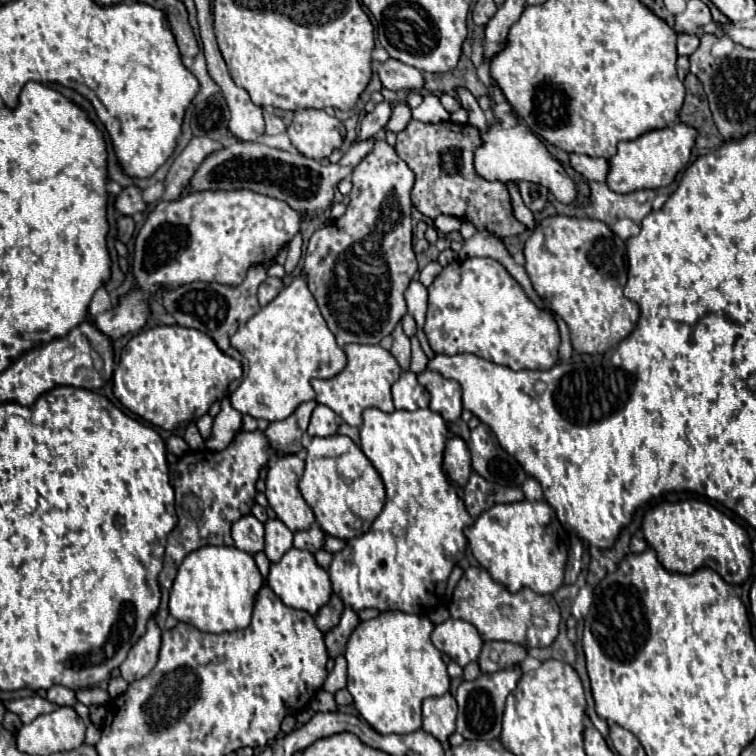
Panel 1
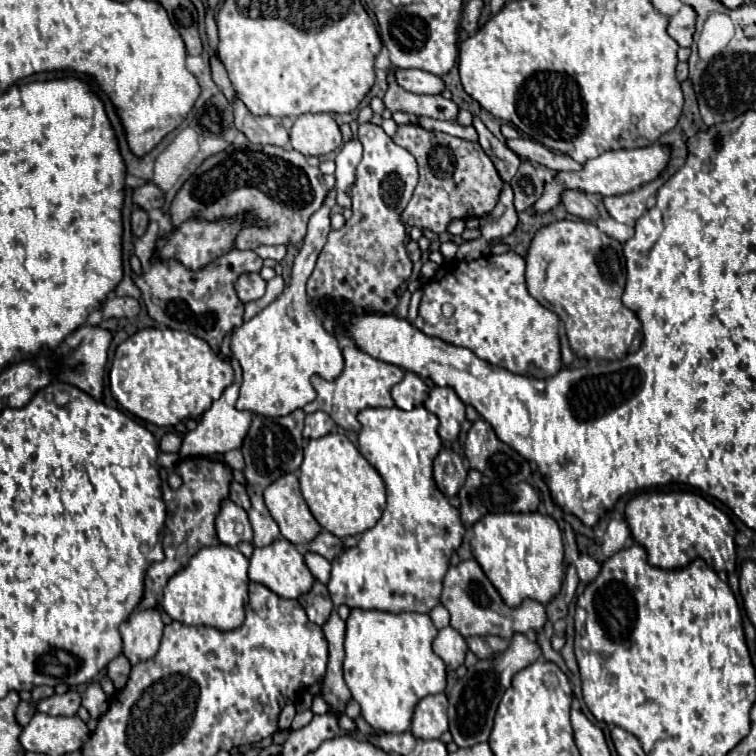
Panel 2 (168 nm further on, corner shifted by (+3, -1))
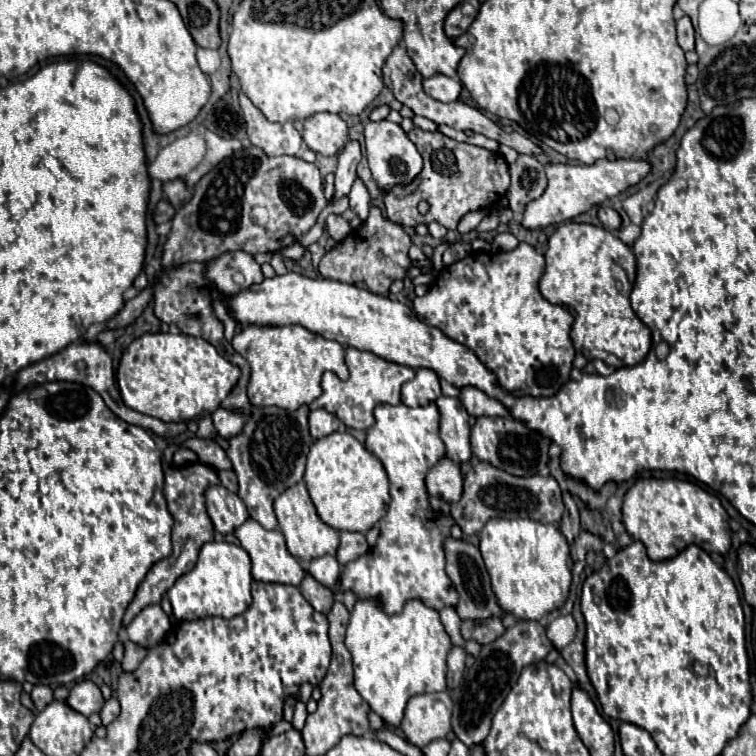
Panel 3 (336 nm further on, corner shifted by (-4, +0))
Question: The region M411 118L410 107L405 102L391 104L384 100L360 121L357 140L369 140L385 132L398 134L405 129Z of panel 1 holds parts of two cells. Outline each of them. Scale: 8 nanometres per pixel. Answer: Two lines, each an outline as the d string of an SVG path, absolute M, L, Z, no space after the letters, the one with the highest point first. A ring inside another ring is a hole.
M386 102L378 103L373 111L366 113L358 126L359 136L357 140L369 140L383 133L384 128L390 120L392 114L392 104Z
M405 102L392 104L392 114L390 116L390 120L388 120L386 128L383 130L383 133L400 133L400 131L403 131L406 125L408 125L411 118L412 114L410 107L408 107Z

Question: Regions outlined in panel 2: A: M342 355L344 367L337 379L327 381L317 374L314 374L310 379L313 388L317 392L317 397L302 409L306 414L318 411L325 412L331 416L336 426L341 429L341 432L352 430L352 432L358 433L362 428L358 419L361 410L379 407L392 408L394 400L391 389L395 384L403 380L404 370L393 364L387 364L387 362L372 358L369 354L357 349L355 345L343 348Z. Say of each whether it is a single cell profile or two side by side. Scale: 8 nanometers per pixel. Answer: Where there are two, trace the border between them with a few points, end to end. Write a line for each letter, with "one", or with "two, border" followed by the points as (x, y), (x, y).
A: one

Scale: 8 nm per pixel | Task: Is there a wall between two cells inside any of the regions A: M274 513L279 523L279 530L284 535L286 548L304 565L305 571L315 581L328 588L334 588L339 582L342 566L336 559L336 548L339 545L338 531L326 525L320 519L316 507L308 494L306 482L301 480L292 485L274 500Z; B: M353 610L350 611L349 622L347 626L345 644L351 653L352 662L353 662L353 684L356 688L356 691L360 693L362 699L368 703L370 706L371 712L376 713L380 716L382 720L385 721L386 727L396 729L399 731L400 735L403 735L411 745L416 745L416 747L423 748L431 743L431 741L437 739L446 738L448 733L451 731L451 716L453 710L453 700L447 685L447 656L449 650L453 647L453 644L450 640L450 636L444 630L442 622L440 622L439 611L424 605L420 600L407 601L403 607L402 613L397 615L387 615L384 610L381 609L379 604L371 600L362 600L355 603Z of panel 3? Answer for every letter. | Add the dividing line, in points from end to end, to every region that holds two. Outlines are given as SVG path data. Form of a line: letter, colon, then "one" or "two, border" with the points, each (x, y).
A: two, border (334, 556), (332, 554), (315, 556), (304, 565)
B: two, border (448, 691), (424, 692), (412, 696), (405, 705), (403, 719), (398, 729)

